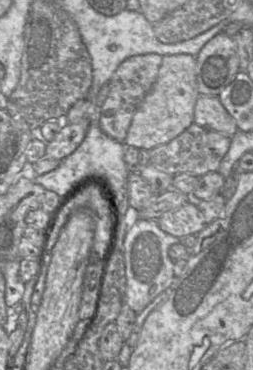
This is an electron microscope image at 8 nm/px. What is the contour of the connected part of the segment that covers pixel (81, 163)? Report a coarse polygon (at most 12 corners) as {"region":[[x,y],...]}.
{"region":[[95,106],[86,137],[55,170],[33,182],[61,200],[99,185],[113,207],[112,243],[137,212],[128,203],[125,145],[99,127]]}

